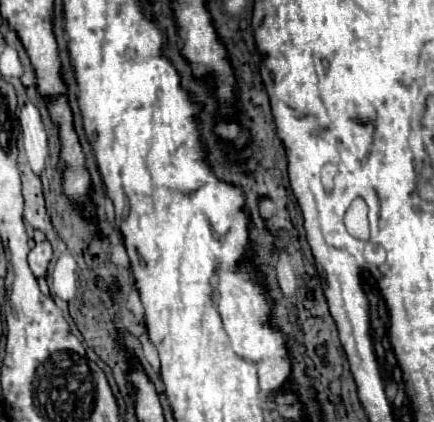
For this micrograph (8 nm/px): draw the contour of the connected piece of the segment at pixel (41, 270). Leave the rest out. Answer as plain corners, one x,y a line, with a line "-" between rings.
47,239
41,241
41,243
37,243
31,249
31,253
29,253
29,267
35,273
35,277
43,277
47,273
51,255
53,255
53,251
51,251
51,245
49,245

